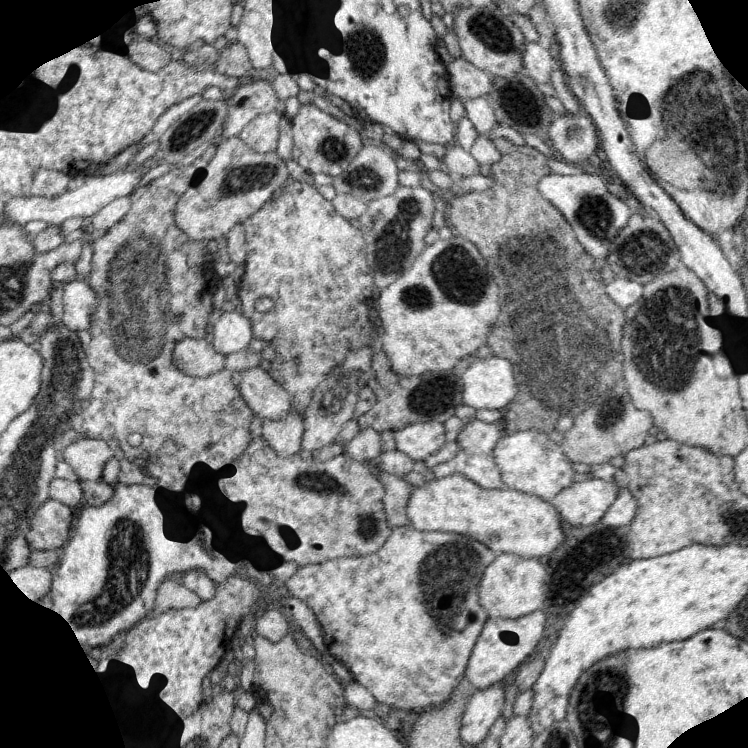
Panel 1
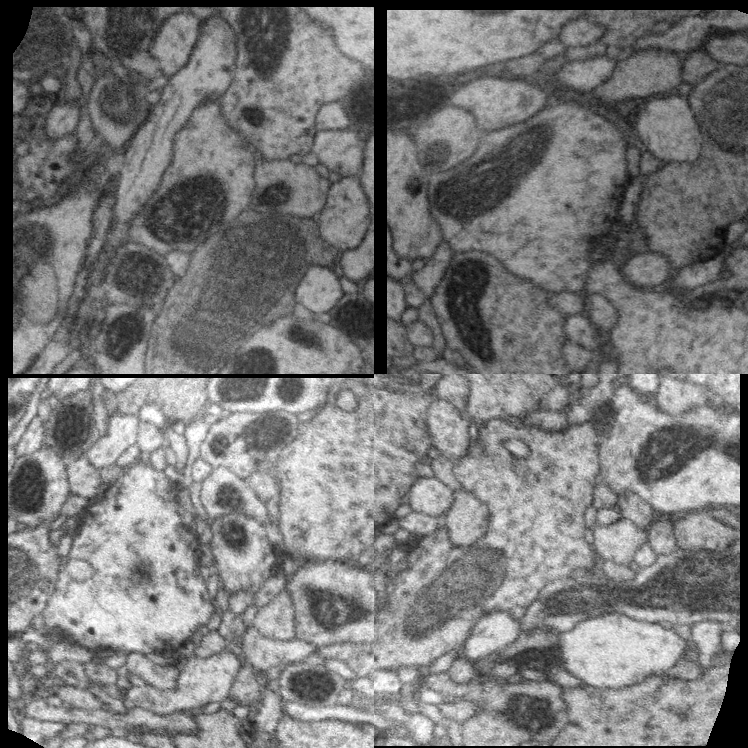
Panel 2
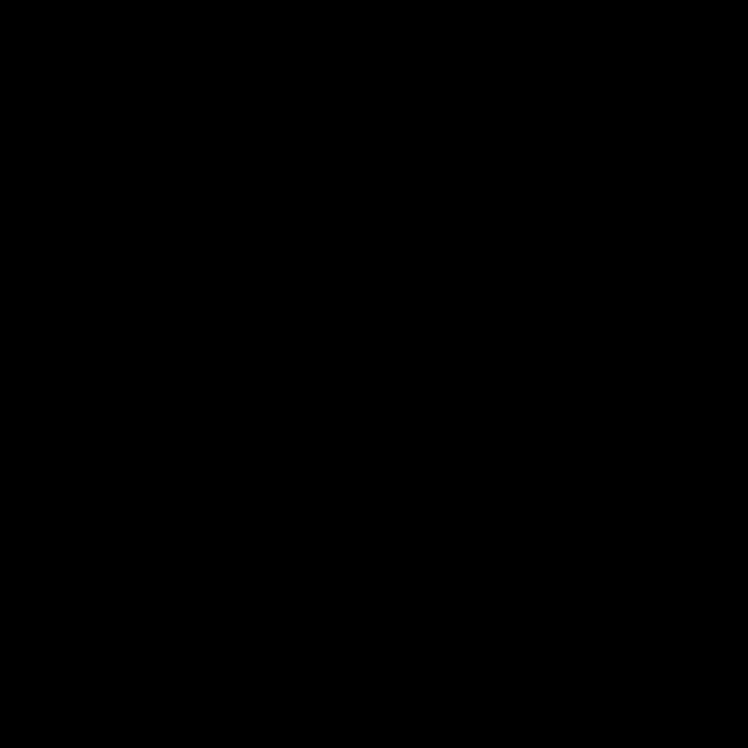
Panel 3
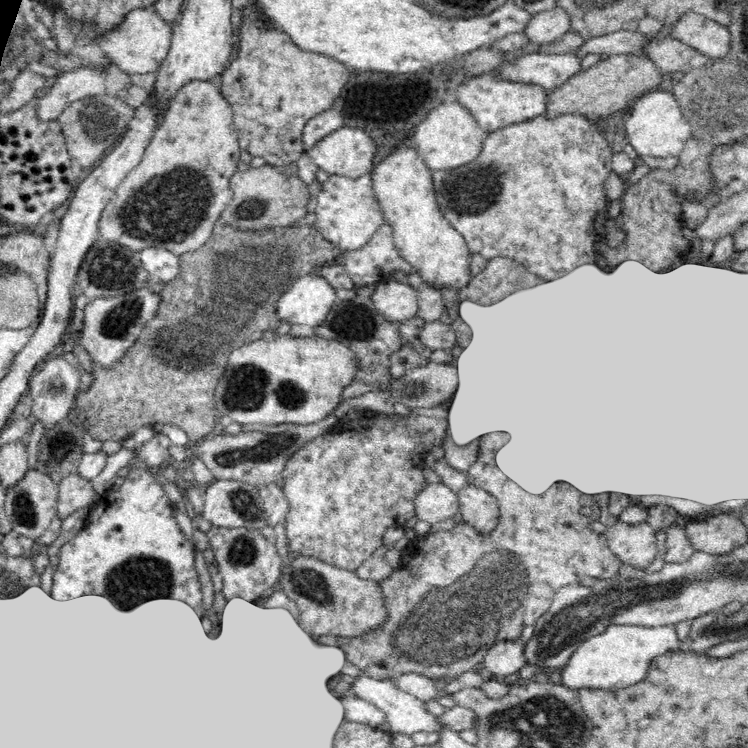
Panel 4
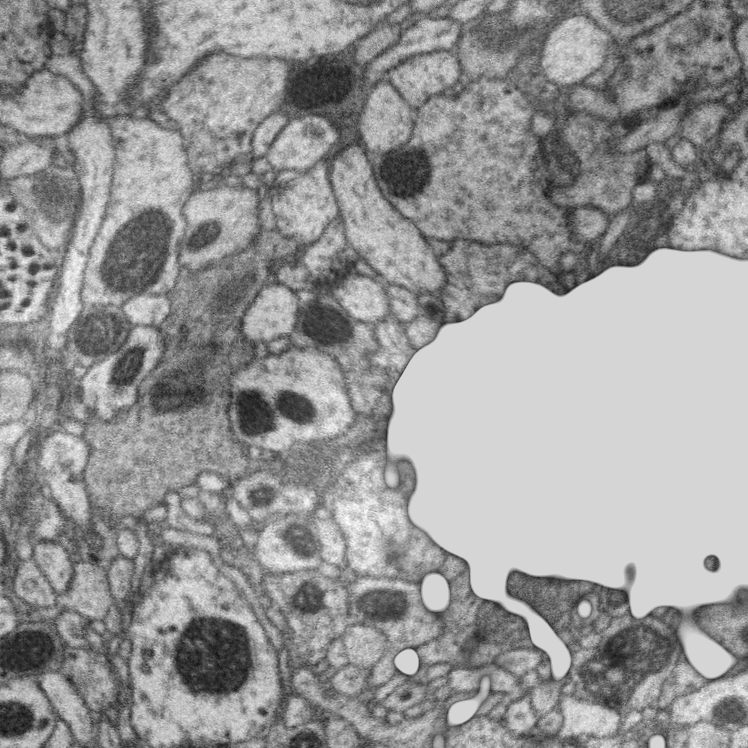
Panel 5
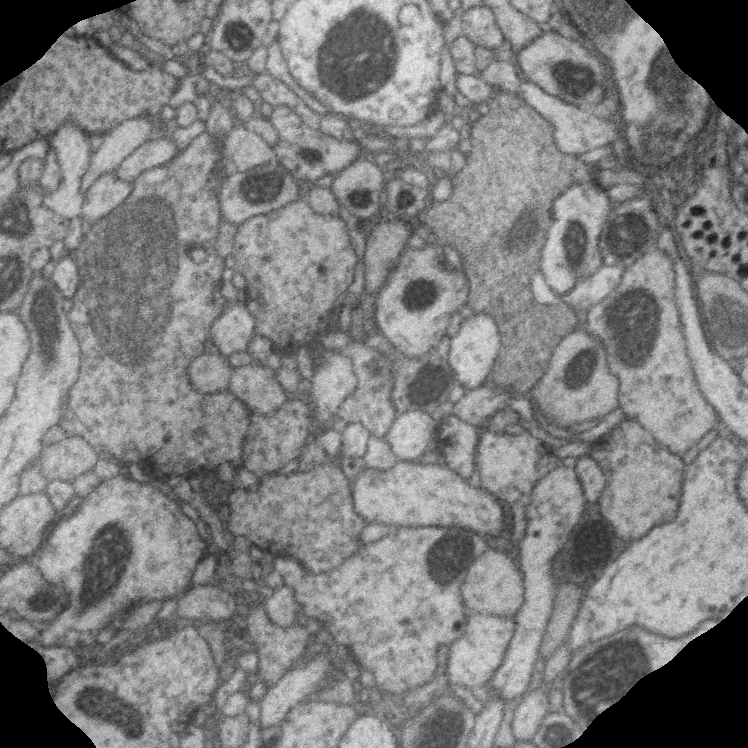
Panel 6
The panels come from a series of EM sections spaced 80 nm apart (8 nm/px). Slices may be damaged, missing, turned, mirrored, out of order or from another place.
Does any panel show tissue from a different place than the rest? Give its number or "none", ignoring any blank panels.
none

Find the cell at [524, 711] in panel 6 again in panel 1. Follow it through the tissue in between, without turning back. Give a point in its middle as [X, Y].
[516, 742]

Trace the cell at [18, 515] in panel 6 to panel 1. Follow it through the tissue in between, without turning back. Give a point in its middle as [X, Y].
[48, 530]

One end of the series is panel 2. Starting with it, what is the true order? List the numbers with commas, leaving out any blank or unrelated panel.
2, 1, 4, 5, 6

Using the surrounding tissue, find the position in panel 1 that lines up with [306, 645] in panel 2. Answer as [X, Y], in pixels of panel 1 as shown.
[225, 147]

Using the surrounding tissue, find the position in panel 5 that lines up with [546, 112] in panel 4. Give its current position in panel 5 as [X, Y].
[452, 72]

